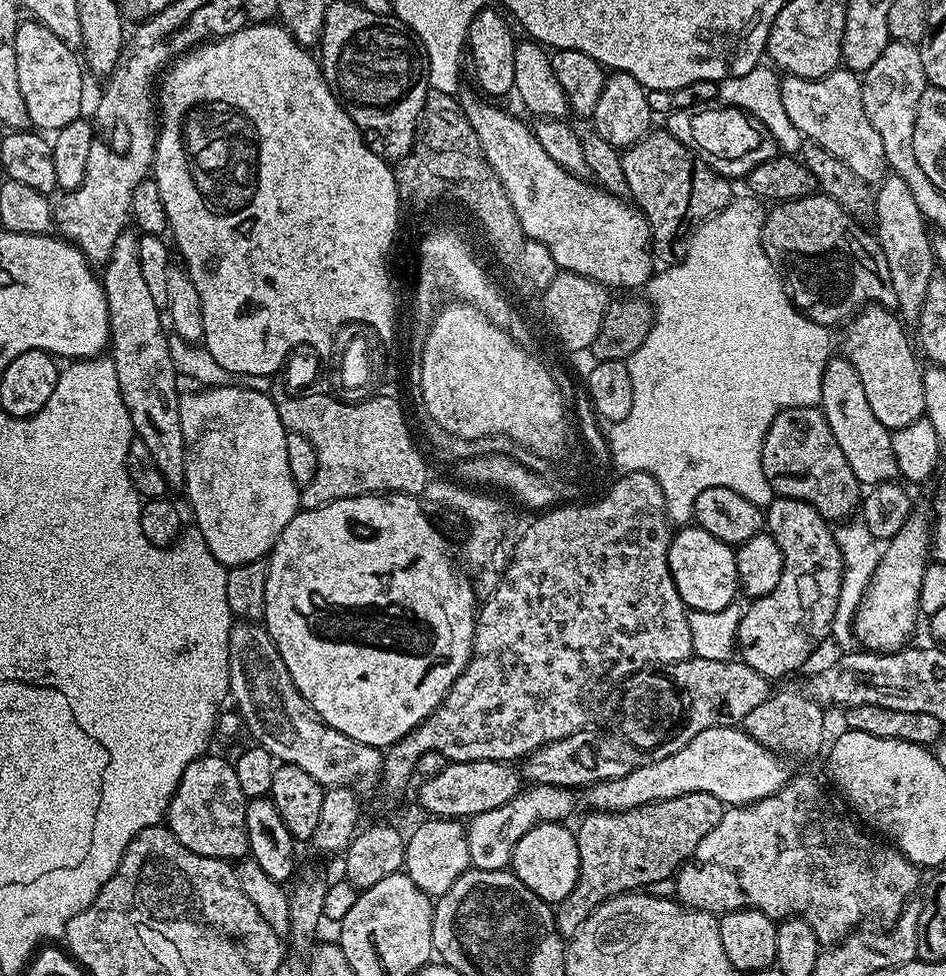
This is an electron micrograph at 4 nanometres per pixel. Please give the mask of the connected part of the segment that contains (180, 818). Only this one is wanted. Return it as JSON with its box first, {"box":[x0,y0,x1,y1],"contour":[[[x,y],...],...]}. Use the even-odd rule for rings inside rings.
{"box":[166,755,249,862],"contour":[[[212,755],[200,756],[186,766],[168,807],[166,827],[182,846],[186,846],[186,850],[194,850],[194,854],[236,862],[249,855],[246,834],[248,800],[238,783],[235,763],[228,761],[227,764],[222,757]]]}

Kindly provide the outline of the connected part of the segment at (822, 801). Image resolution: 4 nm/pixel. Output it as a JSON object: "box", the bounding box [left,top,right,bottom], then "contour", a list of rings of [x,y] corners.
{"box":[674,775,921,946],"contour":[[[793,775],[788,783],[782,786],[782,790],[778,790],[774,794],[770,794],[753,804],[732,806],[725,811],[722,822],[718,822],[718,826],[714,826],[714,830],[710,830],[710,834],[706,834],[706,838],[702,838],[702,842],[698,842],[698,850],[694,850],[694,854],[680,867],[680,871],[676,873],[674,877],[676,892],[674,892],[674,896],[675,899],[679,900],[687,908],[697,908],[703,912],[711,912],[713,914],[733,912],[734,910],[747,906],[757,908],[762,914],[766,914],[770,919],[777,922],[789,916],[799,916],[801,920],[808,923],[810,930],[814,930],[814,934],[820,939],[821,945],[831,946],[833,944],[839,944],[850,933],[857,931],[863,925],[860,923],[867,916],[889,916],[889,918],[899,916],[905,904],[908,903],[910,897],[915,893],[912,891],[915,888],[917,891],[921,887],[921,869],[909,862],[900,853],[899,848],[889,846],[887,843],[884,844],[879,844],[878,841],[871,840],[868,836],[863,836],[850,821],[843,820],[831,808],[827,794],[820,789],[820,784],[814,777]]]}

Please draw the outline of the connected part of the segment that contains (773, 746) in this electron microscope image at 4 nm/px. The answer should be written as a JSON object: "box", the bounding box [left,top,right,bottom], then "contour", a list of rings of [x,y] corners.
{"box":[743,691,825,760],"contour":[[[773,691],[766,702],[762,702],[762,706],[758,706],[755,710],[750,710],[750,714],[746,714],[743,722],[743,730],[747,736],[754,738],[754,742],[758,742],[763,748],[769,748],[771,752],[776,753],[781,758],[793,758],[797,756],[800,760],[808,760],[811,756],[816,756],[825,747],[824,744],[824,712],[825,709],[812,699],[811,695],[800,692],[776,692]]]}

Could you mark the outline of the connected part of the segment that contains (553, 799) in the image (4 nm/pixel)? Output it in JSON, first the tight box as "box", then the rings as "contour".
{"box":[466,784,573,870],"contour":[[[533,784],[525,787],[505,805],[471,817],[466,824],[471,867],[478,870],[507,869],[512,863],[514,846],[522,842],[522,834],[534,830],[534,826],[539,824],[567,821],[567,816],[572,812],[572,796],[573,793],[566,788]]]}

